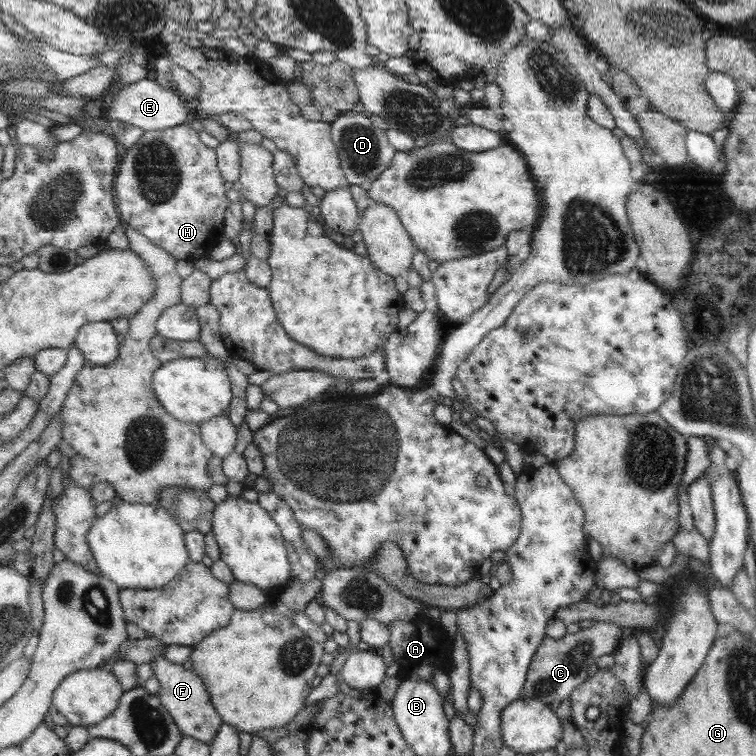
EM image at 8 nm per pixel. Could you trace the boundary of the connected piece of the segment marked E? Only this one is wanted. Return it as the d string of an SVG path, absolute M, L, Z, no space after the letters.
M152 77L123 85L108 105L107 117L110 121L121 120L121 122L143 128L144 132L151 132L151 130L167 130L167 128L185 124L189 118L189 110L185 106L183 96L174 87L165 89Z

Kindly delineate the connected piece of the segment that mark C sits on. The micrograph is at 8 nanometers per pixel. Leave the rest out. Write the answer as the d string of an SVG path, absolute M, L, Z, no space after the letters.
M593 621L591 627L576 633L567 633L562 639L554 639L547 635L535 653L523 697L539 699L548 704L567 700L572 692L587 680L587 669L595 658L602 654L611 654L617 648L623 633L624 629L617 624Z

